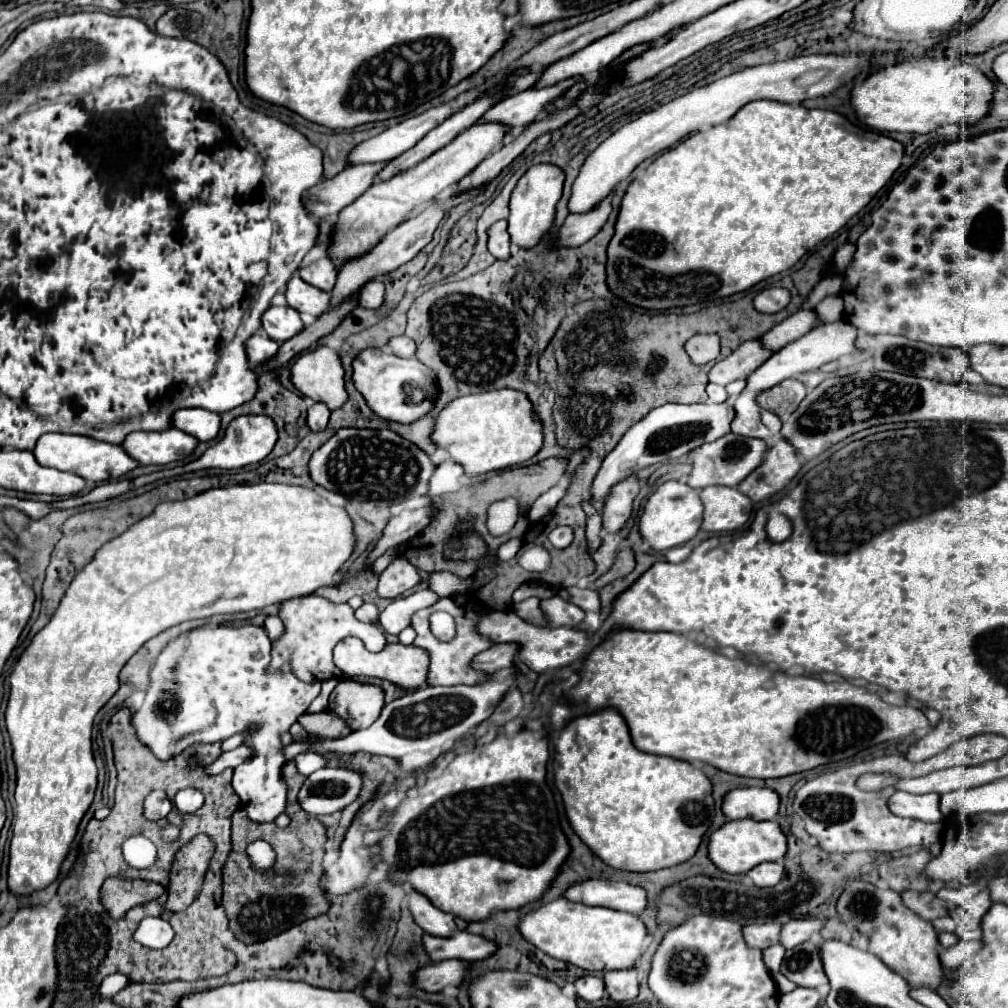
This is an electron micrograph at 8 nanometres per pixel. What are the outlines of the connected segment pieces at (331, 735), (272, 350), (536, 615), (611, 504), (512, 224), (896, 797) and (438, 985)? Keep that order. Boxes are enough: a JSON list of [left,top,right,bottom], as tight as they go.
[[297,711,351,739],[247,333,279,369],[513,597,545,625],[603,477,639,533],[509,165,565,249],[889,791,939,821],[415,959,471,993]]

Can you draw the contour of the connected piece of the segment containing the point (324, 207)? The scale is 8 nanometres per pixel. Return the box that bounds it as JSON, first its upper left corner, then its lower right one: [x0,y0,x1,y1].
[303,161,389,219]

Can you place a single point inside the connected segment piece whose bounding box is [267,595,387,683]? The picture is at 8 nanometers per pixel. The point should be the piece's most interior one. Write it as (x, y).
(313, 625)

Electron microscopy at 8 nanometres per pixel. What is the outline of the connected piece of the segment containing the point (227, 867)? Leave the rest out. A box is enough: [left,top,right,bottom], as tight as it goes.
[223,775,329,945]

